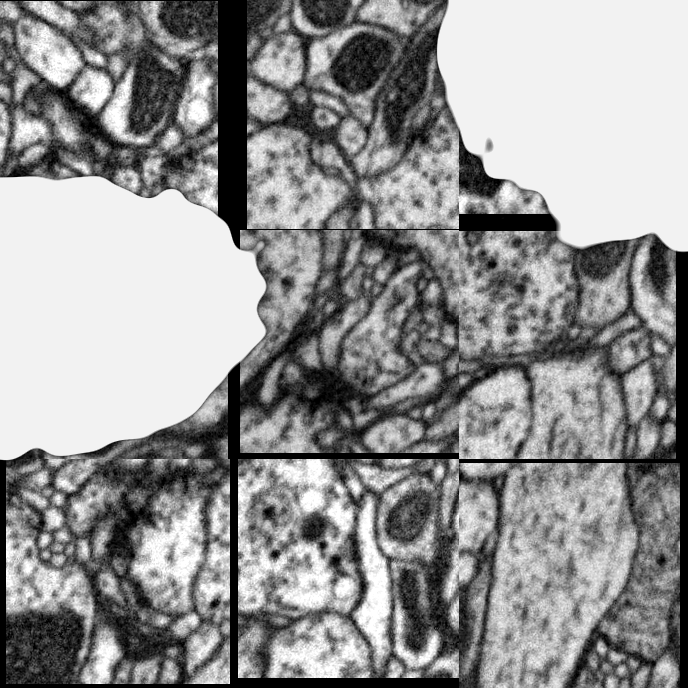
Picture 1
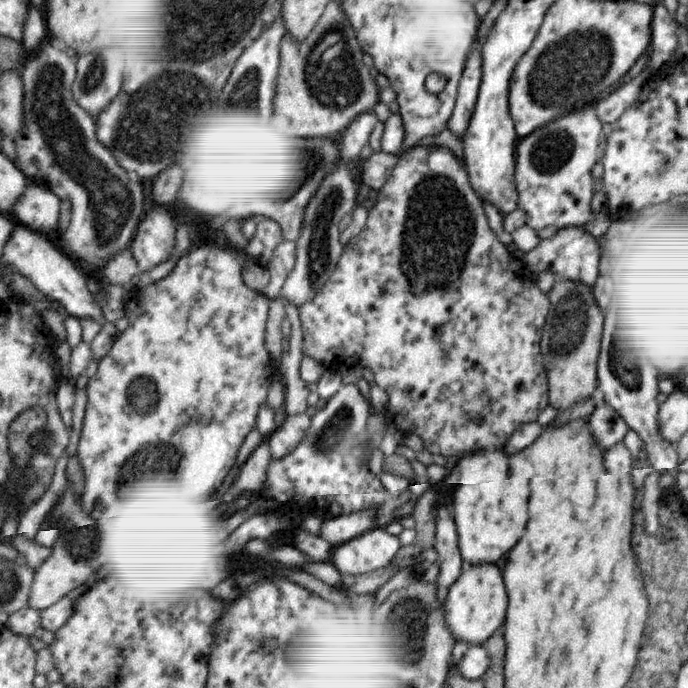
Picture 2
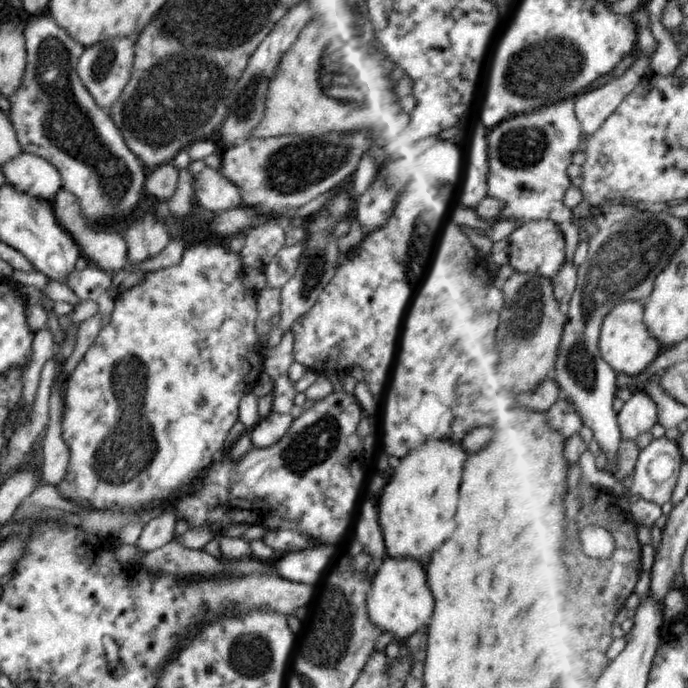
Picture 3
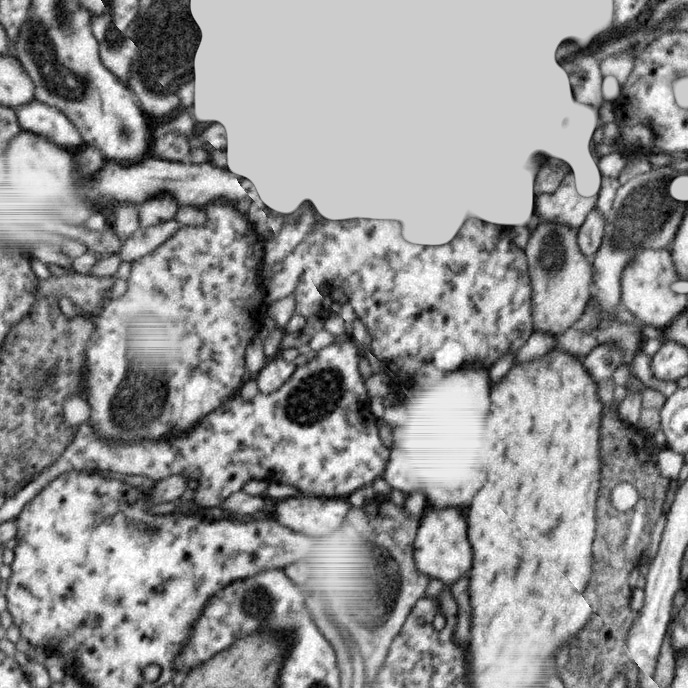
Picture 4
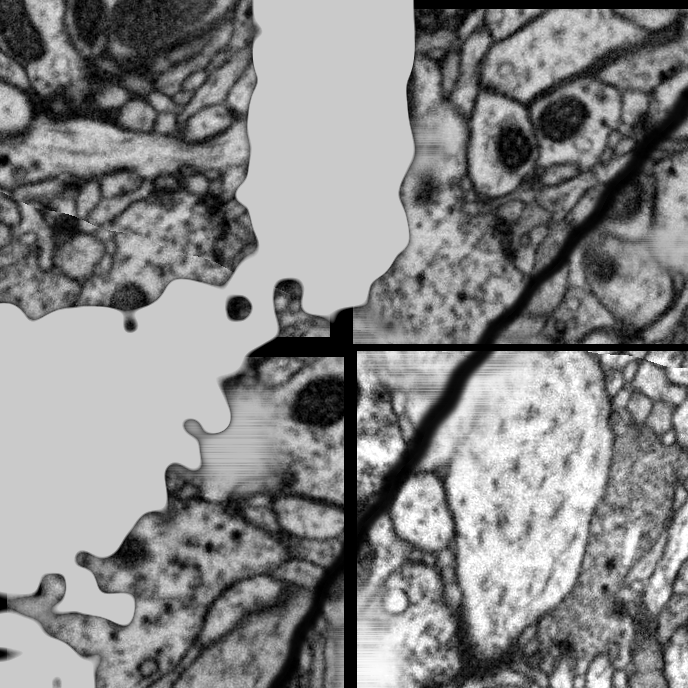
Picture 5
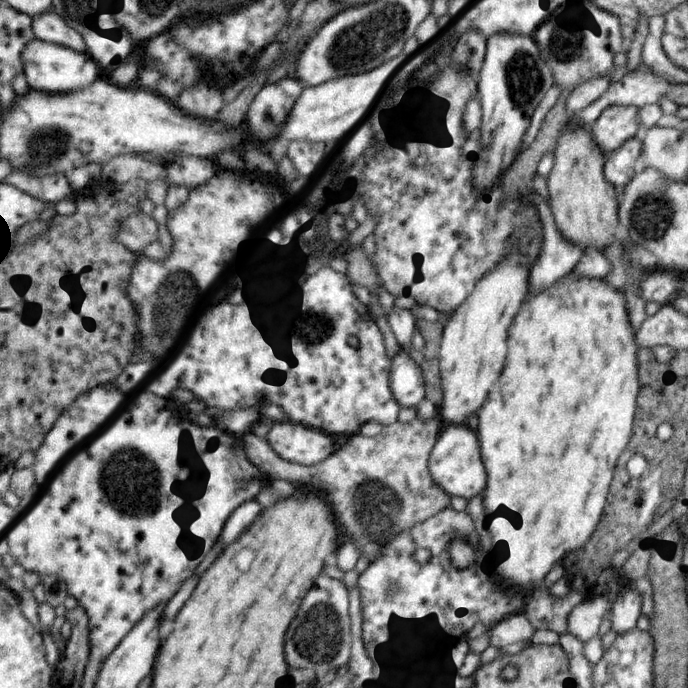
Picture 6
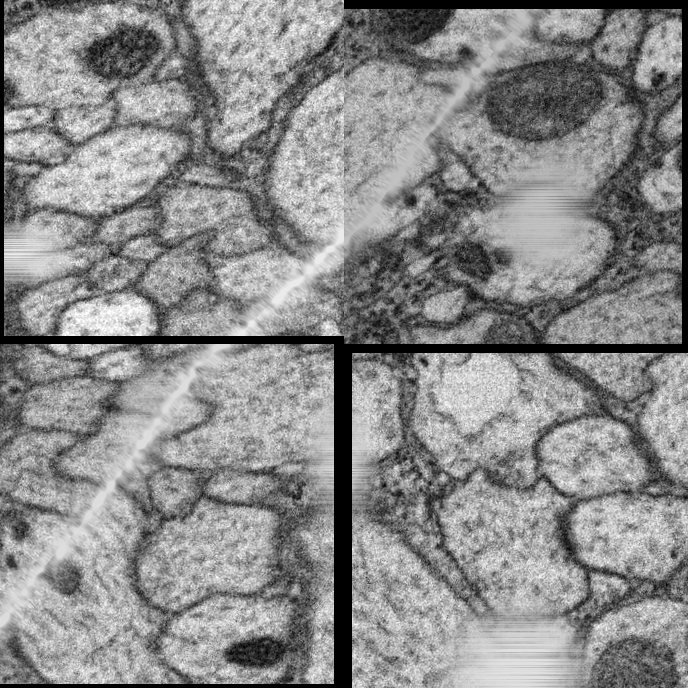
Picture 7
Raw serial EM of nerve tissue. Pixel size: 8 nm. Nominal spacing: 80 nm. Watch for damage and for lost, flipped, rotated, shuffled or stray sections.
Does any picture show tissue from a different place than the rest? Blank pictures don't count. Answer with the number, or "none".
7

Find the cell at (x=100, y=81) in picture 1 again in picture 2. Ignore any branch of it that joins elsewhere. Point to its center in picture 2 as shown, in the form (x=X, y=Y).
(x=40, y=208)

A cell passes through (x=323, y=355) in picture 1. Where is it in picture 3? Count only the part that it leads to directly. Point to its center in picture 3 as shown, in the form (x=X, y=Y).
(x=272, y=426)

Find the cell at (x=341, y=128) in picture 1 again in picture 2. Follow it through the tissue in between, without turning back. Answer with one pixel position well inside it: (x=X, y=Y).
(x=283, y=259)

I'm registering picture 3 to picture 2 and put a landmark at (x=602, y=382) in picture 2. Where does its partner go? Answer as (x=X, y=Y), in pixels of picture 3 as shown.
(x=556, y=382)

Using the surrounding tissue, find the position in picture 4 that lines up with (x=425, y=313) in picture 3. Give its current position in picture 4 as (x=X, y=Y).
(x=446, y=255)

